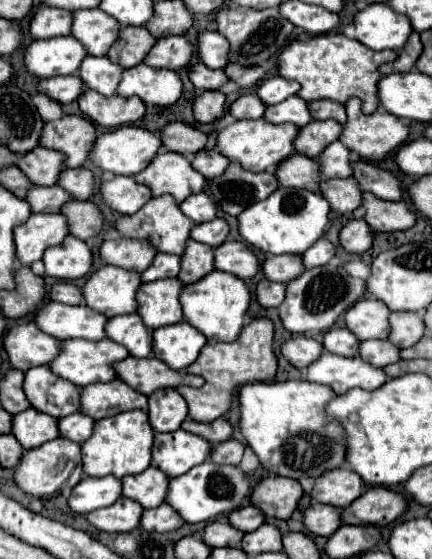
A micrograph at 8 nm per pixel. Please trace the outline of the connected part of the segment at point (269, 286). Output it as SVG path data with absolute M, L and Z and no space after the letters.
M267 279L259 281L257 285L257 303L263 307L279 307L285 299L285 285L271 283Z

